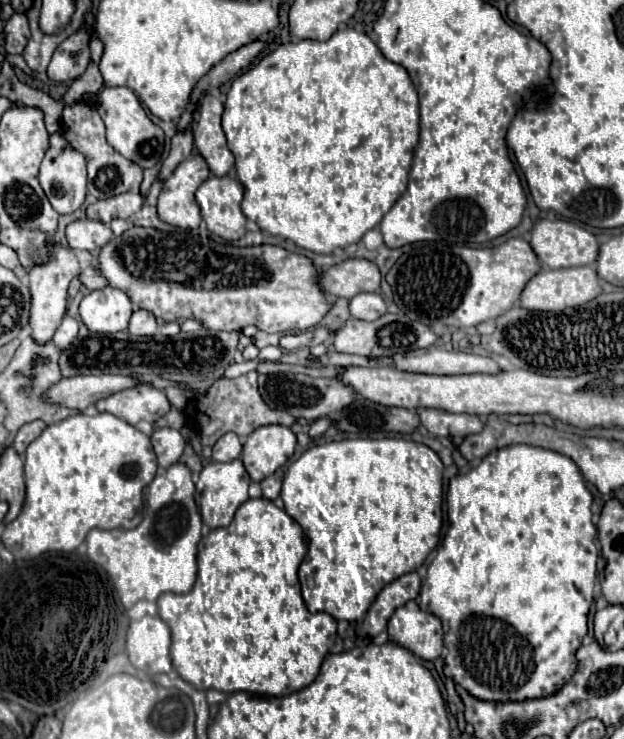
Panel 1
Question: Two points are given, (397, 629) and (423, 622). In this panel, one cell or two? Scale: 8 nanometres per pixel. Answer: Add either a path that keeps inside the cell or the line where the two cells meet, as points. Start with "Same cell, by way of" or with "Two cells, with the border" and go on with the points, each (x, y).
Same cell, by way of (401, 636), (412, 623), (419, 617)

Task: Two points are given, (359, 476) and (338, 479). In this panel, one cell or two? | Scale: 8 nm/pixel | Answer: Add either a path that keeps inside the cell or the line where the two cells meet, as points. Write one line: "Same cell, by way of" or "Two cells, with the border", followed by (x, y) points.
Same cell, by way of (344, 472)

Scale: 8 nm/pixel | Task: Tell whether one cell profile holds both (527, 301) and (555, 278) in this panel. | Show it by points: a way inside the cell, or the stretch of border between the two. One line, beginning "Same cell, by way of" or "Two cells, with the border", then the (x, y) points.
Same cell, by way of (537, 291)

